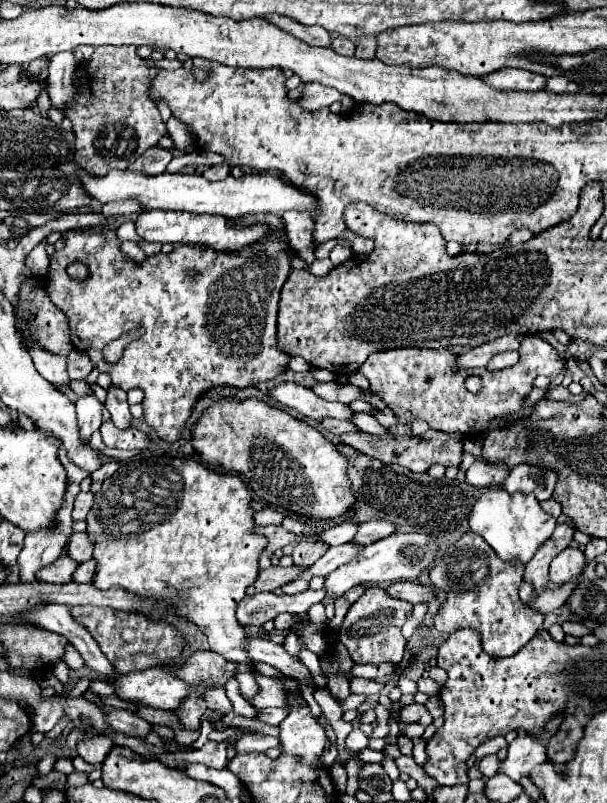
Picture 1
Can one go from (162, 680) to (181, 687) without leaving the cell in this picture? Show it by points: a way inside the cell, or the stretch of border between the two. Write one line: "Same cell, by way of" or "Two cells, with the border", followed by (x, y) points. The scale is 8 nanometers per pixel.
Same cell, by way of (171, 689)

